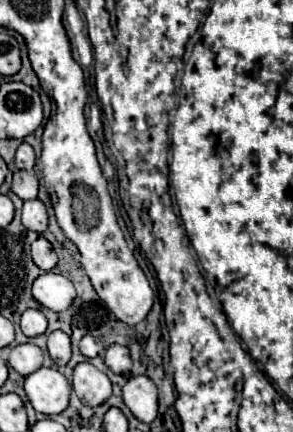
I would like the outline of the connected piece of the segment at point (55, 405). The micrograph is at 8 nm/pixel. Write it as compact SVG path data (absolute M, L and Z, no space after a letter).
M41 366L25 378L25 394L33 404L35 412L47 416L61 414L69 404L71 384L59 370Z

